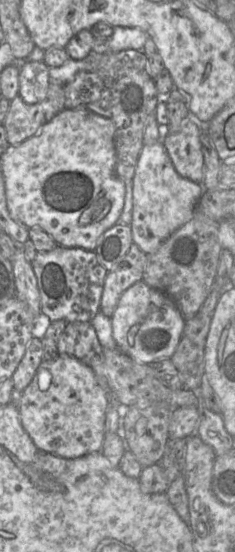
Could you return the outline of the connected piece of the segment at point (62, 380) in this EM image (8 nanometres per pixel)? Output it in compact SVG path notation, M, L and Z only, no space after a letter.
M59 355L56 359L51 361L43 360L38 368L33 380L22 392L22 401L19 407L19 416L23 429L29 435L33 443L42 451L57 456L63 459L79 459L84 456L98 454L105 438L105 420L106 410L110 404L110 396L108 391L100 386L94 371L78 359L68 355Z

